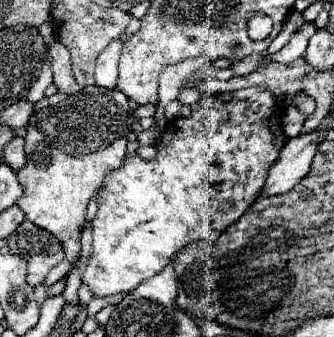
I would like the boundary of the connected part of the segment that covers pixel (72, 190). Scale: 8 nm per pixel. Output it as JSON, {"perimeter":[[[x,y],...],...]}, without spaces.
{"perimeter":[[[95,85],[85,87],[83,91],[79,91],[79,95],[65,97],[57,107],[39,107],[31,115],[29,125],[27,125],[27,135],[25,135],[27,165],[17,173],[19,183],[23,183],[23,197],[17,199],[17,205],[23,209],[27,221],[55,235],[63,247],[65,261],[61,261],[47,273],[44,281],[47,287],[55,285],[57,279],[67,275],[73,261],[79,257],[81,229],[85,223],[87,203],[95,195],[95,191],[101,187],[105,175],[123,163],[123,157],[127,153],[127,133],[131,131],[131,125],[135,121],[137,117],[133,115],[129,107],[127,95],[123,95],[119,89],[109,91]]]}

